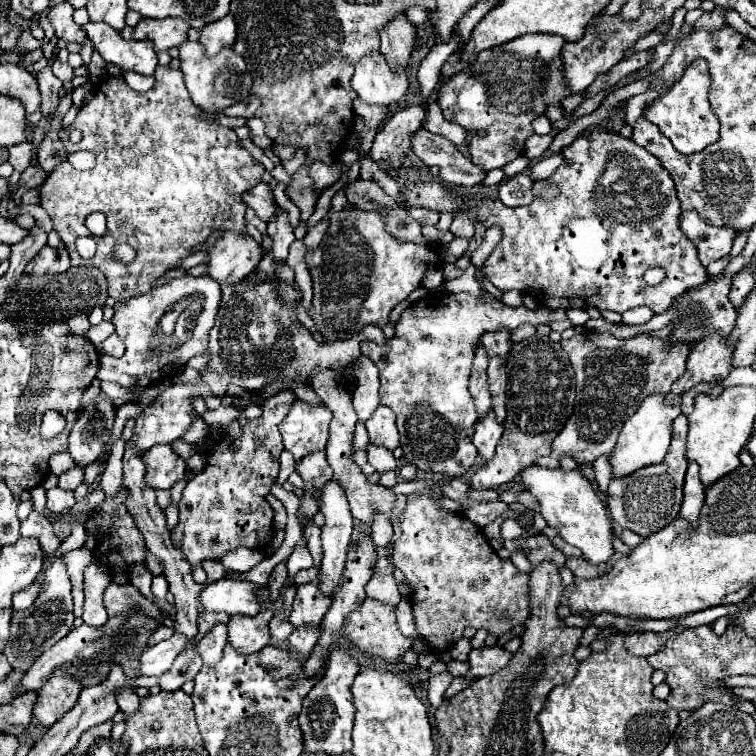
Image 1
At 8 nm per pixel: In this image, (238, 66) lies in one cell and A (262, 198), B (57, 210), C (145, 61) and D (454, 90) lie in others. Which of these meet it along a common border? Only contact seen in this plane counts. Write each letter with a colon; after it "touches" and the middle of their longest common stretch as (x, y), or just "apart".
A: apart
B: touches (188, 92)
C: apart
D: apart

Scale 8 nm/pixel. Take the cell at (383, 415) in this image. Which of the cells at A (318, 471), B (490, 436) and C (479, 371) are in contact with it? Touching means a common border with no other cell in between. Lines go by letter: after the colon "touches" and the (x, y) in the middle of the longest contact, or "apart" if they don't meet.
A: apart
B: apart
C: apart

